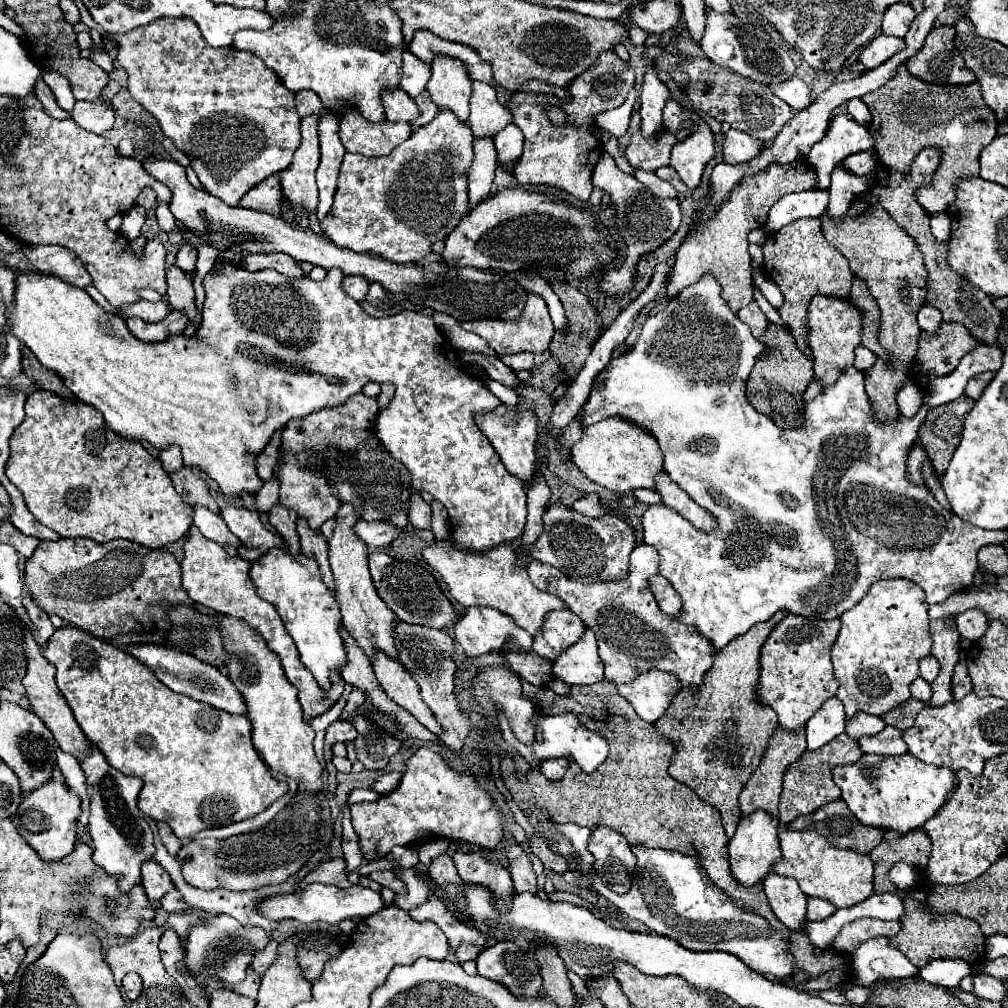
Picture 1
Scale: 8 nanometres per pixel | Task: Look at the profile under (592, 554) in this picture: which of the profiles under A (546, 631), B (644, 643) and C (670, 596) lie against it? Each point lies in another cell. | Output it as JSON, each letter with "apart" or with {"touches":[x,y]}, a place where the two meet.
{"A":"apart","B":{"touches":[579,581]},"C":"apart"}

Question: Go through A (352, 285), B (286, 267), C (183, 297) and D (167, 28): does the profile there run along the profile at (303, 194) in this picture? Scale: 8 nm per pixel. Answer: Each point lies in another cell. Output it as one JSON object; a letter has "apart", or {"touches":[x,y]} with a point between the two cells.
{"A":"apart","B":"apart","C":"apart","D":{"touches":[296,148]}}

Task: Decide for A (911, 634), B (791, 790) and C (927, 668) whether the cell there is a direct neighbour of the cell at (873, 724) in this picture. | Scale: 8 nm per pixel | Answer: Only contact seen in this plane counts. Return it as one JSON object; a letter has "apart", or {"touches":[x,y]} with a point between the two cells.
{"A":{"touches":[865,712]},"B":{"touches":[850,736]},"C":"apart"}

